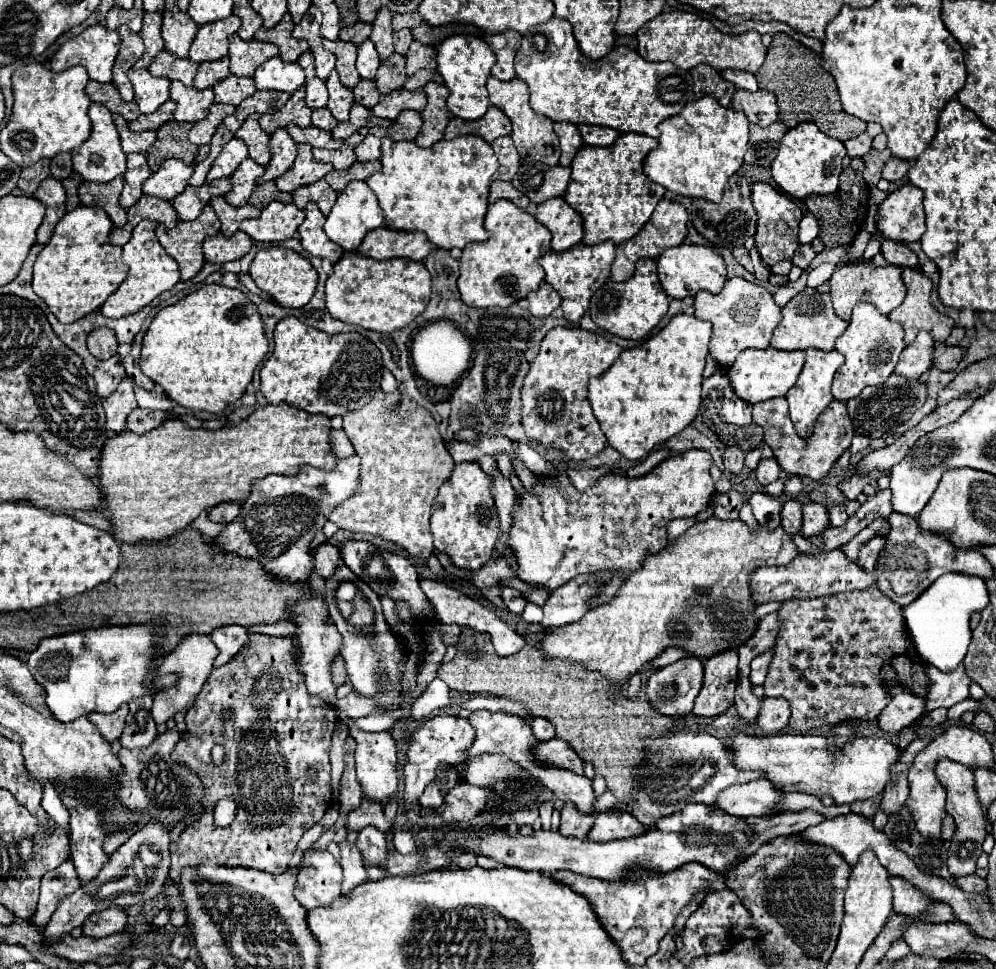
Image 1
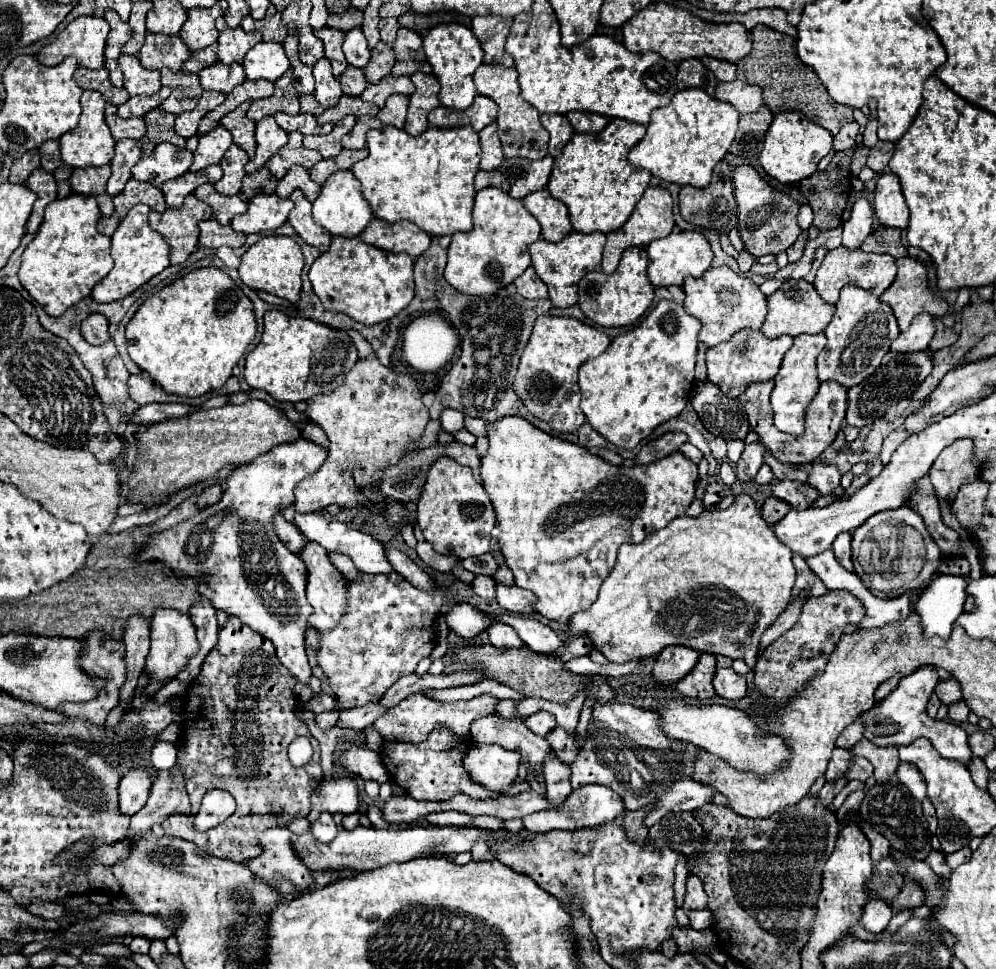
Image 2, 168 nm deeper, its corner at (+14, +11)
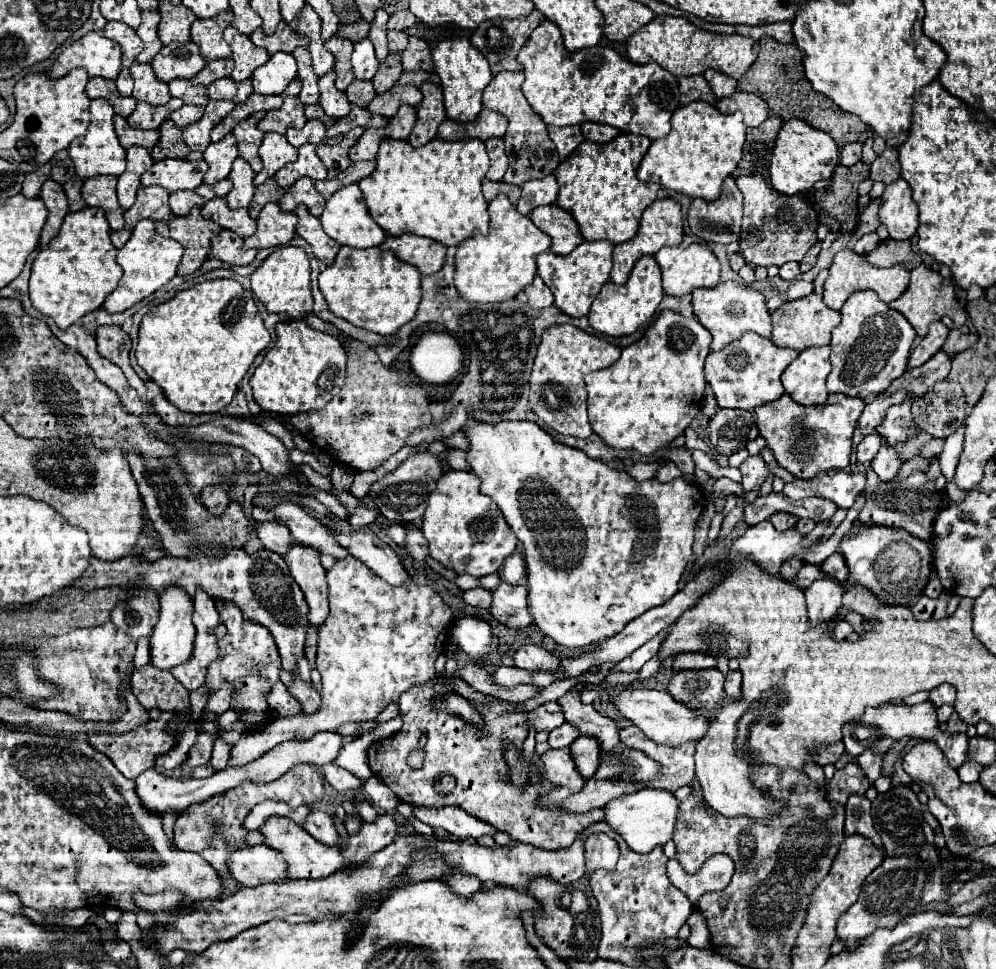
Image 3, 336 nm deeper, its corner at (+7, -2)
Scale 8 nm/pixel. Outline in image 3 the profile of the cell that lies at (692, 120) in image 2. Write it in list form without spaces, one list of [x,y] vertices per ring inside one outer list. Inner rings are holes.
[[[705,101],[689,103],[673,113],[671,133],[651,143],[637,175],[645,183],[659,183],[681,195],[713,201],[721,193],[721,183],[733,173],[743,155],[745,129],[741,113],[723,115]]]

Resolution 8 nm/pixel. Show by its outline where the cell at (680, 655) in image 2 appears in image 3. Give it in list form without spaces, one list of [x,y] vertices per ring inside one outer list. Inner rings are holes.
[[[681,653],[673,661],[673,671],[687,671],[687,669],[707,669],[715,667],[717,659],[711,655],[697,655],[697,653]]]

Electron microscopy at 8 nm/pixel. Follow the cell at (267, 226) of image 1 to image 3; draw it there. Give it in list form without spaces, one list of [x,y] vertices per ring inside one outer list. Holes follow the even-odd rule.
[[[267,203],[257,217],[257,231],[243,241],[243,249],[285,245],[295,237],[295,225],[295,213],[285,213],[277,203]]]

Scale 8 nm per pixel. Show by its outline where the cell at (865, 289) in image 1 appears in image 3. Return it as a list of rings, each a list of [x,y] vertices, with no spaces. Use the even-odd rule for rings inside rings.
[[[843,249],[843,251],[839,251],[835,255],[833,265],[829,267],[829,277],[825,281],[823,299],[825,299],[827,307],[831,307],[835,311],[841,311],[841,307],[849,299],[849,295],[853,295],[855,291],[867,291],[867,289],[871,289],[871,291],[875,291],[879,295],[881,301],[891,303],[891,301],[895,301],[897,297],[903,295],[903,291],[907,289],[907,283],[909,283],[909,271],[903,265],[879,269],[879,267],[869,265],[863,255],[857,255],[851,249]]]

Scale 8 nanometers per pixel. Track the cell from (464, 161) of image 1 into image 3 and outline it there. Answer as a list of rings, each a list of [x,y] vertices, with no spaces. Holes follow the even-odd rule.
[[[435,137],[415,149],[409,141],[383,139],[377,169],[359,183],[375,223],[389,235],[415,233],[443,245],[459,245],[475,231],[487,233],[489,215],[481,183],[489,171],[485,143],[479,139],[445,141]]]

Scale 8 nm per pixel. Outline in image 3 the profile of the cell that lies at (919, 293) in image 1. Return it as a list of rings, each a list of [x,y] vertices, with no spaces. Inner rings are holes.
[[[921,265],[921,267],[917,267],[917,269],[911,271],[909,287],[905,289],[905,293],[899,299],[895,299],[891,303],[891,307],[897,309],[901,315],[905,315],[905,319],[913,325],[913,329],[917,331],[919,337],[925,337],[929,325],[933,321],[939,321],[941,317],[949,317],[957,327],[961,327],[965,323],[965,319],[967,319],[967,313],[959,307],[959,303],[955,299],[955,291],[953,291],[951,279],[941,277],[939,273],[931,271],[925,265]]]

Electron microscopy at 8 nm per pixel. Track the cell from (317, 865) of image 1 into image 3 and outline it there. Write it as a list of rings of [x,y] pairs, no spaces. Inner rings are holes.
[[[267,845],[237,849],[227,865],[233,873],[233,879],[237,879],[243,887],[257,887],[263,883],[287,879],[287,863],[283,853],[269,849]]]

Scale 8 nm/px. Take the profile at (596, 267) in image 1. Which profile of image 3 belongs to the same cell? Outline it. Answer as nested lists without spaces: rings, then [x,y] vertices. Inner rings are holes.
[[[583,241],[569,255],[555,255],[551,251],[541,253],[537,257],[537,273],[555,295],[555,307],[559,307],[569,317],[587,315],[593,299],[609,279],[611,251],[613,251],[613,243],[609,241],[593,241],[593,243]]]

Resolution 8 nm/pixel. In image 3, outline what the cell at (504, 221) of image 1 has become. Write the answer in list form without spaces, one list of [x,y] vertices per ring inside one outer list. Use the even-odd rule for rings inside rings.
[[[501,195],[489,203],[489,233],[485,237],[475,237],[463,241],[455,253],[455,287],[459,295],[469,303],[499,303],[513,299],[523,287],[533,283],[535,259],[539,253],[547,251],[551,239],[533,225],[533,221],[511,205],[511,201]]]

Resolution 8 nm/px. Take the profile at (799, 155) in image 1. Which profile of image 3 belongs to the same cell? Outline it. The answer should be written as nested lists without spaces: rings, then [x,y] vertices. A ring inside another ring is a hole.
[[[789,119],[783,123],[775,141],[771,167],[769,167],[771,185],[775,191],[783,195],[803,193],[809,191],[817,181],[829,179],[837,165],[839,165],[839,147],[827,133],[813,129],[801,119]]]

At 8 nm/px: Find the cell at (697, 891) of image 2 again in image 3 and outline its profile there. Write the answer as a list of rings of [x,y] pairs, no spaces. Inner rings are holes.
[[[713,855],[695,875],[685,873],[679,861],[669,861],[667,865],[671,883],[677,885],[677,889],[681,889],[691,903],[697,903],[697,899],[707,891],[725,889],[725,885],[731,881],[733,869],[735,865],[729,855]]]

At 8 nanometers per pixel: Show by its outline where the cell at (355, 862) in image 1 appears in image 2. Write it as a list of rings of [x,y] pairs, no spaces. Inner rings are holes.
[[[322,812],[320,818],[310,824],[310,830],[312,830],[312,834],[314,834],[318,840],[322,840],[322,842],[332,842],[334,836],[338,834],[338,826],[334,824],[330,812]]]

